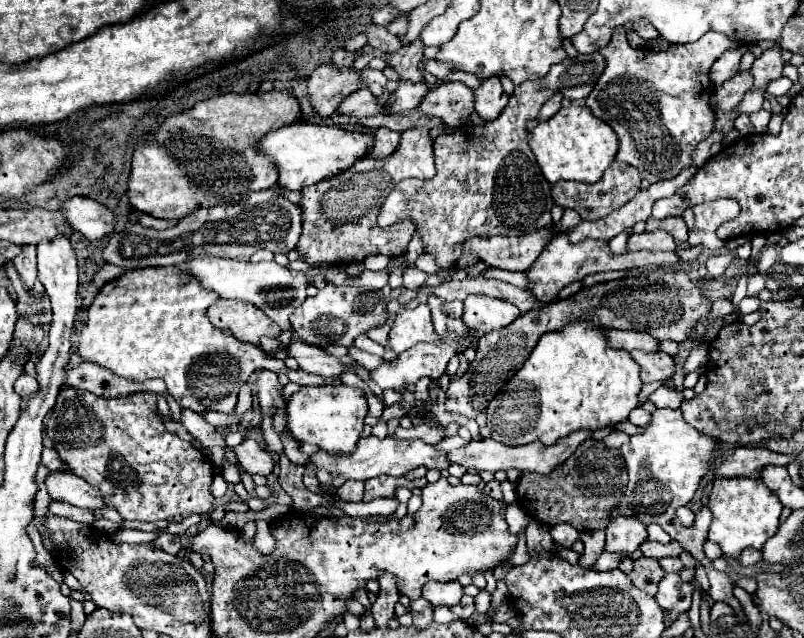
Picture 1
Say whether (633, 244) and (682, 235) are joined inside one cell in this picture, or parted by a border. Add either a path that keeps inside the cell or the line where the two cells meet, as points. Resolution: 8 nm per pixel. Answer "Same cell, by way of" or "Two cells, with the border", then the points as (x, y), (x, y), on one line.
Two cells, with the border (646, 231), (668, 231), (668, 233), (672, 235), (674, 241), (678, 245)

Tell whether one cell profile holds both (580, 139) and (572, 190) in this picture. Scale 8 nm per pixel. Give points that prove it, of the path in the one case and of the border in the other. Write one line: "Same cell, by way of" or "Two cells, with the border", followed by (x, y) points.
Two cells, with the border (551, 186), (563, 180), (589, 184), (597, 183), (615, 160)

